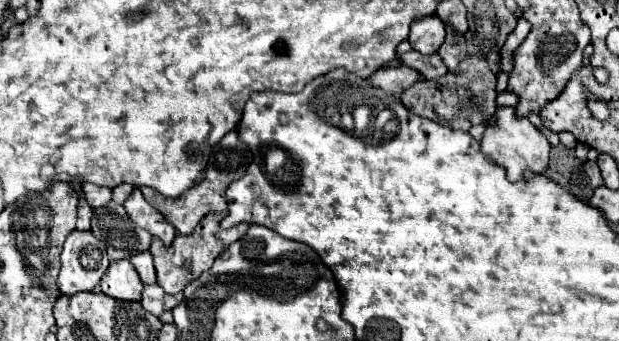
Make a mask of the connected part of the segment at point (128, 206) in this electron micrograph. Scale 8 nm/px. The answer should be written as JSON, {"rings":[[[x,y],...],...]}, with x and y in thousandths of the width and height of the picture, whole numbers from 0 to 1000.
{"rings":[[[225,551],[212,563],[212,575],[202,587],[202,616],[215,639],[215,651],[234,674],[241,674],[247,692],[257,692],[267,721],[276,721],[286,674],[267,645],[267,633],[247,610],[228,569]]]}

